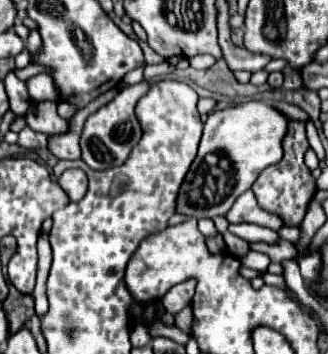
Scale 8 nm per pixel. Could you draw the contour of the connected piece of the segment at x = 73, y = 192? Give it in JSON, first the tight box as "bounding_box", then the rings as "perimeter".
{"bounding_box":[59,169,87,201],"perimeter":[[[67,169],[59,177],[59,185],[63,187],[63,191],[71,201],[79,201],[87,191],[87,175],[83,177],[81,173],[83,173],[81,169]]]}

